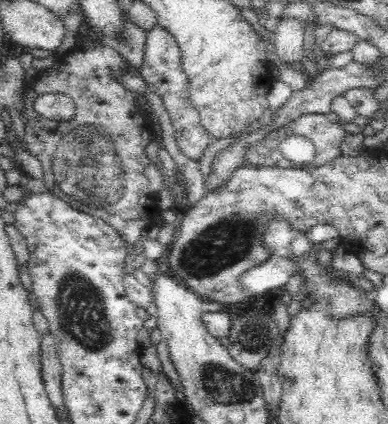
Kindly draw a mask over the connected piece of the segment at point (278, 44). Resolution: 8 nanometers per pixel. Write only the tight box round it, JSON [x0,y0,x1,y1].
[272,19,305,66]

